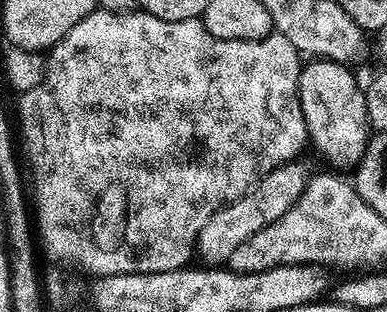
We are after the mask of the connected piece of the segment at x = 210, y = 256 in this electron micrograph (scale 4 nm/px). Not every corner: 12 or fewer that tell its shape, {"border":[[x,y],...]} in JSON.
{"border":[[286,163],[211,215],[197,236],[206,266],[298,201],[307,175]]}

